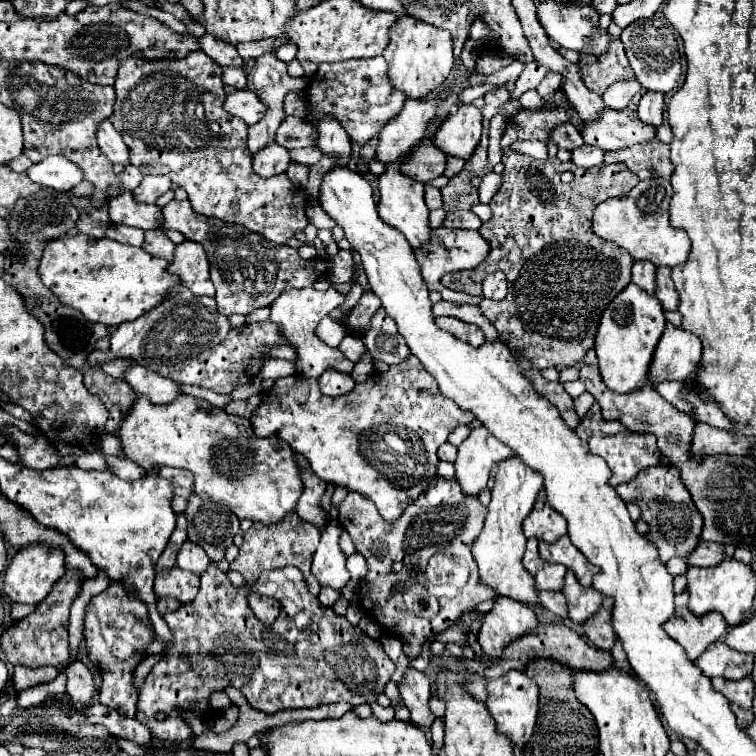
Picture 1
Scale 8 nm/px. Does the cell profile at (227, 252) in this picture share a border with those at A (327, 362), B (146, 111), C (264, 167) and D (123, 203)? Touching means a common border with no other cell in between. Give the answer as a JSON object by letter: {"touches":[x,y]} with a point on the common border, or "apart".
{"A":{"touches":[287,288]},"B":{"touches":[234,223]},"C":"apart","D":{"touches":[161,217]}}

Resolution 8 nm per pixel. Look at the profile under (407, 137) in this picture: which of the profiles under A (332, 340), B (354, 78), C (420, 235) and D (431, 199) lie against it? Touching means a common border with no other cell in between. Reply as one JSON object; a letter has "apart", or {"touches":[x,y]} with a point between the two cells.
{"A":"apart","B":{"touches":[393,118]},"C":{"touches":[393,162]},"D":"apart"}

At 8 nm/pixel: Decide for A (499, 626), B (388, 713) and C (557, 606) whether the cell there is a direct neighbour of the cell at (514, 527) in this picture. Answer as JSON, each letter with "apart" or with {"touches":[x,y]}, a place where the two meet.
{"A":{"touches":[516,599]},"B":"apart","C":{"touches":[539,599]}}

